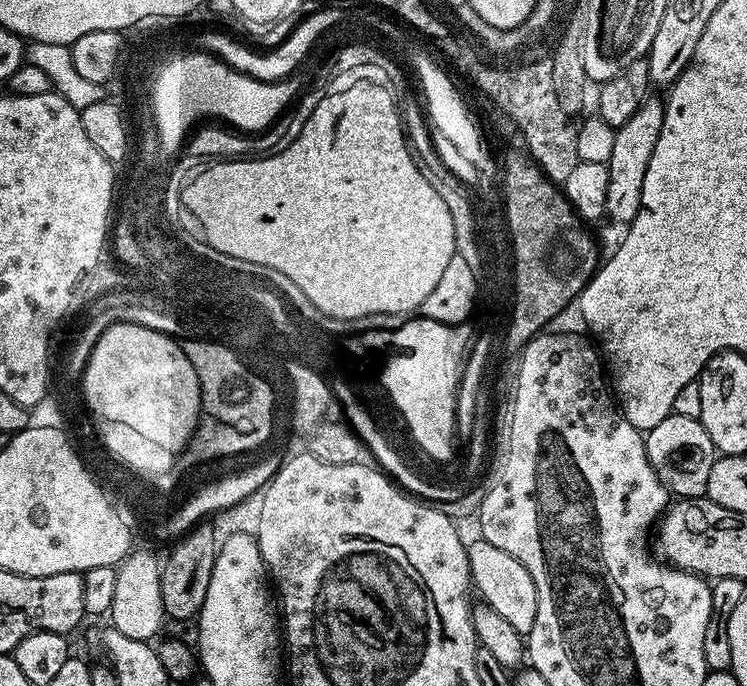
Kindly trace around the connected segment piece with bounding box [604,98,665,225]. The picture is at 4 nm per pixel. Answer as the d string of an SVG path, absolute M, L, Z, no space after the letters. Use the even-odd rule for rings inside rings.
M663 99L645 100L630 122L614 131L614 150L608 159L608 181L606 182L606 210L604 216L613 224L629 225L642 206L642 181L646 179L646 166L654 155L654 146L658 143L658 134L662 134L664 121Z

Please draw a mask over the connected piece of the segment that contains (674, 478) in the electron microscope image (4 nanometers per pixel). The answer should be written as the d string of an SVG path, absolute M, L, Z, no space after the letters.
M668 416L646 433L644 445L650 458L650 466L654 466L658 478L668 487L673 497L700 498L707 493L710 470L718 458L718 453L710 442L710 434L706 434L699 420Z

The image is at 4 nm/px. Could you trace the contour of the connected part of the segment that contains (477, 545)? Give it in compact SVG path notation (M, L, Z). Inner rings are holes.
M476 538L473 544L467 545L468 561L472 575L472 587L479 599L488 604L501 618L506 618L514 630L527 634L534 626L534 617L538 615L538 590L534 586L534 578L530 578L530 570L506 554L506 550L498 550L491 542Z

